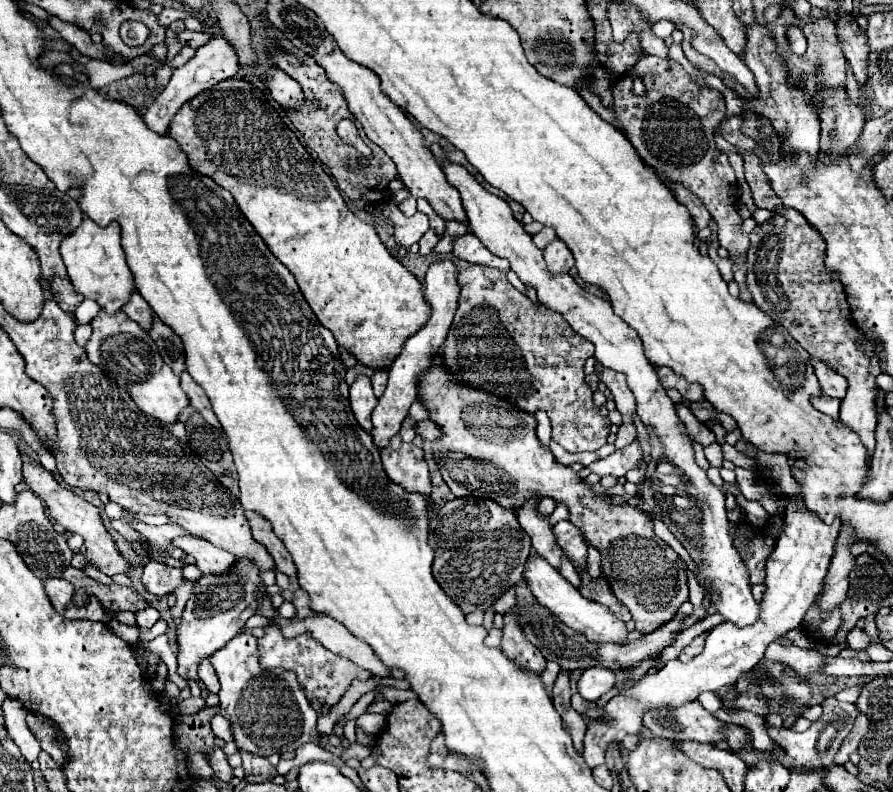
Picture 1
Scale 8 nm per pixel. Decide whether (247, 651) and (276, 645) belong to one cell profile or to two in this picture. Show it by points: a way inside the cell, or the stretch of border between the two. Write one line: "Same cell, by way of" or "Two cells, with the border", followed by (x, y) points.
Two cells, with the border (257, 639), (260, 666), (265, 671), (279, 668), (294, 672), (295, 679), (298, 679), (299, 687), (302, 687), (309, 702)

